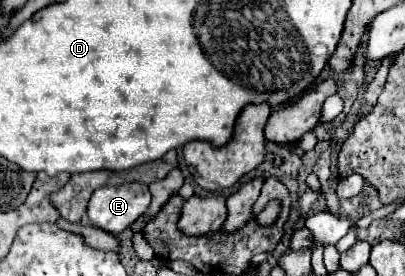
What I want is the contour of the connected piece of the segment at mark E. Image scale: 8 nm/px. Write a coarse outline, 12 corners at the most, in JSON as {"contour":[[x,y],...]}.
{"contour":[[145,184],[93,192],[87,216],[119,234],[149,208]]}

